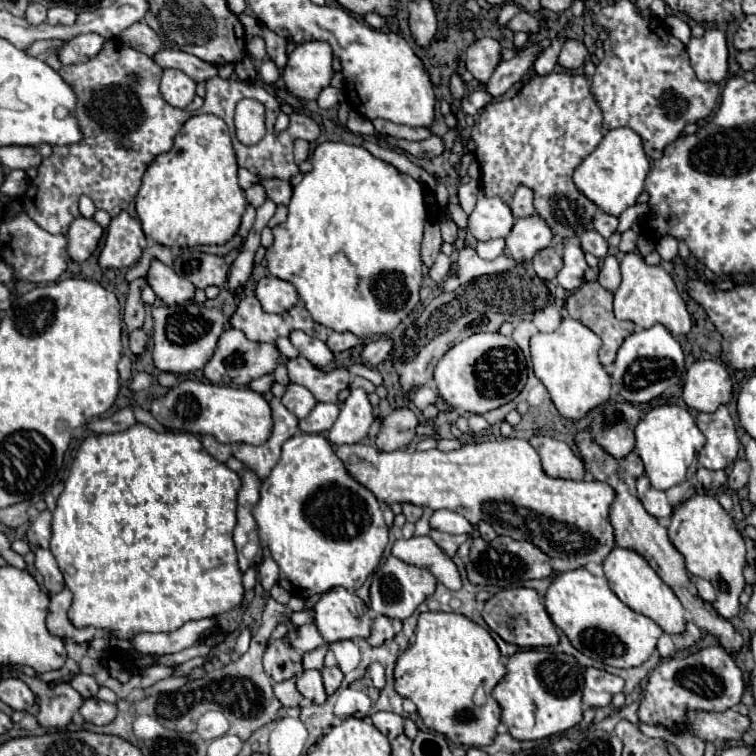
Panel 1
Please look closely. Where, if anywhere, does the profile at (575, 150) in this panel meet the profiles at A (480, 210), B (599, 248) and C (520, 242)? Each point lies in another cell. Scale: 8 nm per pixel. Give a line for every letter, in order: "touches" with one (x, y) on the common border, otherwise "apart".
A: touches (495, 196)
B: touches (584, 231)
C: touches (546, 224)

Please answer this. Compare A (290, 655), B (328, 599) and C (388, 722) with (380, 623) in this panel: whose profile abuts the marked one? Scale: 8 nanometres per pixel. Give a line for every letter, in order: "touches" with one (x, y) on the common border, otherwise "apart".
A: apart
B: touches (371, 627)
C: apart

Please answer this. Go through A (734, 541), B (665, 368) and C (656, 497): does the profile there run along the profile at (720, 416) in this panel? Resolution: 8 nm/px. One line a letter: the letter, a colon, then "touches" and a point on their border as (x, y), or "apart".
A: apart
B: apart
C: apart

